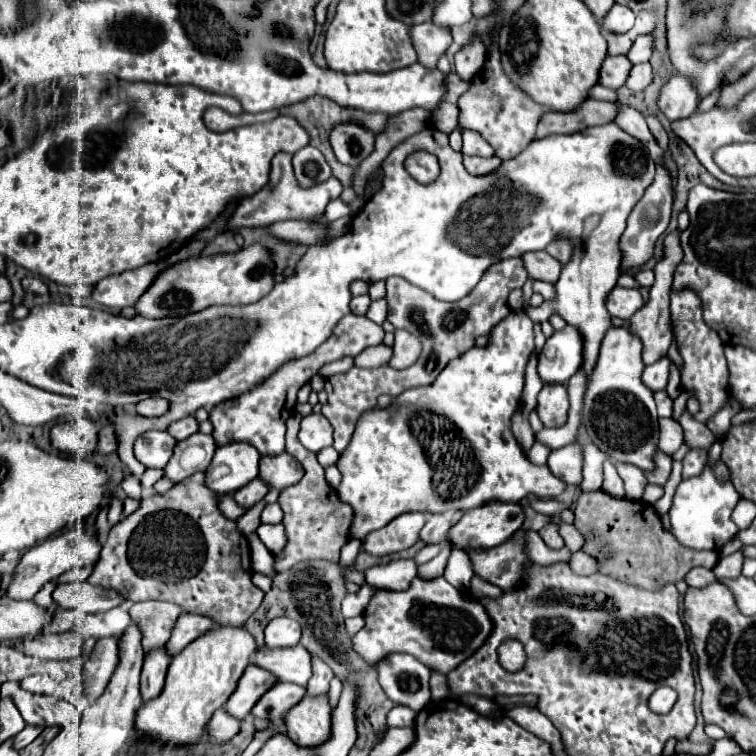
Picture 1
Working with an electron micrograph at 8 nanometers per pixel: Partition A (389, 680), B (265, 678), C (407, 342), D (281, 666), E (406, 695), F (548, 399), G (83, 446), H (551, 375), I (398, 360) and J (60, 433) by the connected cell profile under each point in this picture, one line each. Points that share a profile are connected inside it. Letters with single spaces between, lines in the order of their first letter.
A E
B
C I
D
F
G J
H

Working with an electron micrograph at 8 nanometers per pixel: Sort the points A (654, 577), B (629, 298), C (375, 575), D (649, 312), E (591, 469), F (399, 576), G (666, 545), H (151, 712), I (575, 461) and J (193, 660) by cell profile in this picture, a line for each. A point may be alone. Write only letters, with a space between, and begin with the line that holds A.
A G
B
C F
D
E
H J
I

